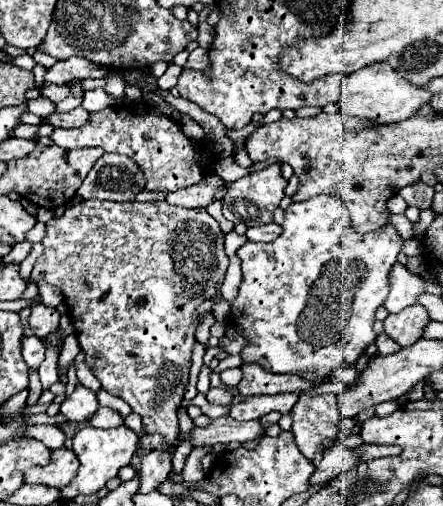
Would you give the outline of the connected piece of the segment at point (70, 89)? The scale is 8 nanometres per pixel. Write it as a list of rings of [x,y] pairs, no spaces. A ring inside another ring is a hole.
[[[76,80],[73,81],[72,85],[44,85],[43,89],[41,89],[41,94],[43,94],[45,97],[48,97],[55,104],[58,104],[69,95],[82,96],[84,91],[80,86],[80,80]]]

